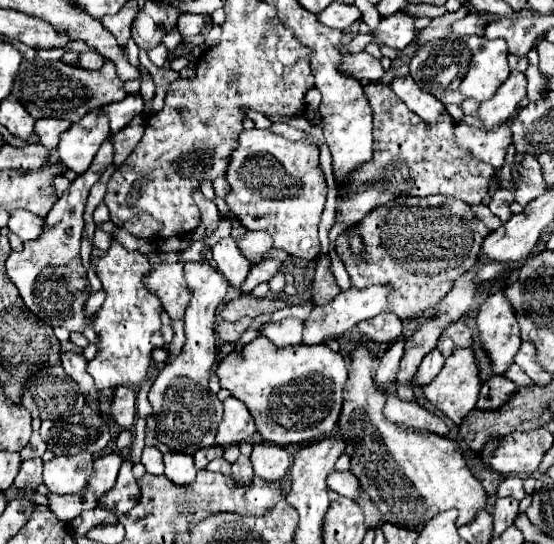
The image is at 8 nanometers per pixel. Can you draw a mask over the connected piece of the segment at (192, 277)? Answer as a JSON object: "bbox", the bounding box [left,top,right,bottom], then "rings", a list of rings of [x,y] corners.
{"bbox":[148,262,228,454],"rings":[[[186,262],[184,270],[188,288],[192,292],[184,316],[186,344],[182,352],[170,364],[166,364],[160,376],[154,380],[148,392],[148,400],[154,408],[152,416],[156,418],[158,442],[172,452],[194,454],[198,448],[214,444],[214,434],[222,420],[222,402],[208,388],[208,372],[216,362],[216,336],[212,326],[216,322],[216,310],[228,292],[228,284],[208,262]]]}

